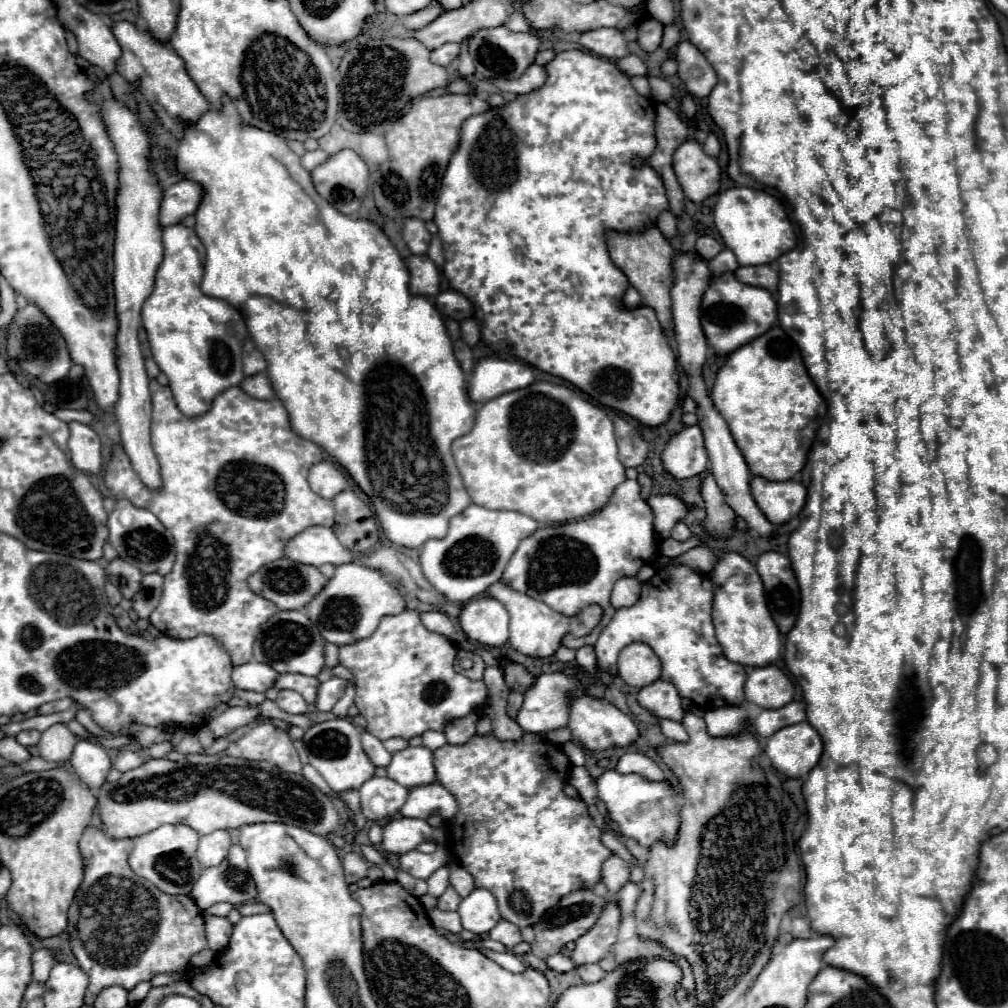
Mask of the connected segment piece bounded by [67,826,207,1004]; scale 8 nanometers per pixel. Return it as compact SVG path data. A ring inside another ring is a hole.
M89 826L79 842L81 854L85 858L85 878L75 894L69 908L69 944L79 962L79 966L89 974L89 988L85 994L85 1004L93 1004L97 994L107 986L123 986L127 990L135 988L143 980L151 980L161 972L183 972L189 966L193 954L207 948L205 938L205 918L191 900L177 898L157 890L149 880L133 874L127 864L129 852L133 848L131 838L109 838L101 828Z

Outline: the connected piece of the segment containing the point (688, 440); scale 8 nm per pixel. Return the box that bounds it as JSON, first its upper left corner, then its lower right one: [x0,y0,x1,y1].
[661,426,709,478]

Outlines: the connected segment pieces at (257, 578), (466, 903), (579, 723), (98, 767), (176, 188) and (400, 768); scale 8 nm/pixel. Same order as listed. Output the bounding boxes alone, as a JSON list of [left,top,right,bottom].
[[249,558,327,610],[457,888,501,936],[569,694,639,752],[69,738,111,790],[159,180,203,228],[387,746,437,788]]

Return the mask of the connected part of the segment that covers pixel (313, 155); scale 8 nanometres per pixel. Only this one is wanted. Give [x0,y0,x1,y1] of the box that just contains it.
[301,148,329,170]

